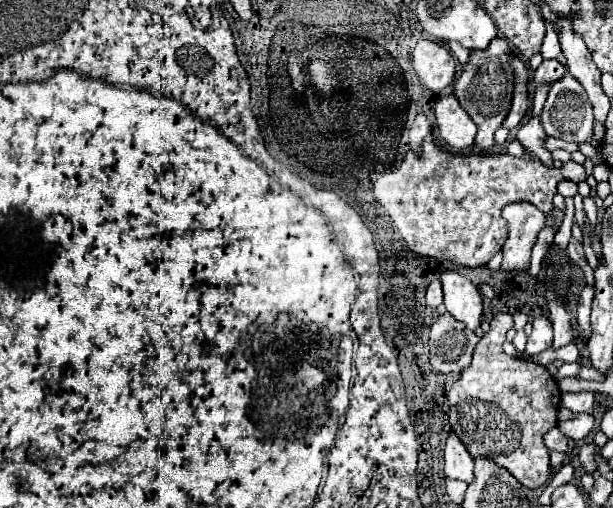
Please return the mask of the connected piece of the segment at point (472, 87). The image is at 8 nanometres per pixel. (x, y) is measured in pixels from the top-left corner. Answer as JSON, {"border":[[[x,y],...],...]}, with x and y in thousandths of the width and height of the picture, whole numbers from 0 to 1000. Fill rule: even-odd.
{"border":[[[806,75],[796,94],[770,98],[763,122],[754,134],[750,154],[741,161],[741,189],[747,189],[750,209],[767,224],[770,240],[780,248],[777,283],[786,295],[806,287],[806,260],[819,248],[825,224],[832,220],[832,193],[838,185],[838,138],[832,134],[832,114],[838,110],[825,79]]]}

